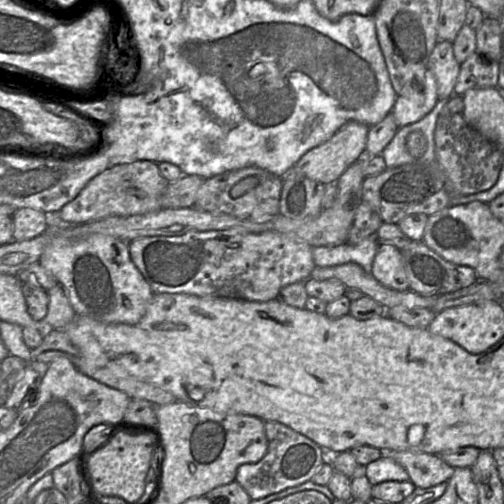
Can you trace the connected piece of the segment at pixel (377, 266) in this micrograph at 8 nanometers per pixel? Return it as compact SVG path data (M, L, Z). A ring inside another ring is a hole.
M380 244L372 263L371 274L387 288L397 291L409 290L401 251L391 244Z

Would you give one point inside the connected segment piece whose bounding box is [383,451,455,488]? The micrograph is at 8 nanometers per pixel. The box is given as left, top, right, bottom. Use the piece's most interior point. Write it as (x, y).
(425, 470)

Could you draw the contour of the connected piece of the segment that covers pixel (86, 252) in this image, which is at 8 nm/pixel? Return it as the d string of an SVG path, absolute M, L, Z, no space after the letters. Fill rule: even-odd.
M49 231L49 243L47 244L45 250L43 251L39 259L39 263L55 277L58 284L62 285L67 290L69 301L76 315L87 316L97 321L100 321L102 323L107 323L107 324L122 323L122 324L129 324L129 325L137 324L145 315L147 307L154 296L154 293L150 285L148 284L148 282L145 280L145 278L142 276L140 271L136 268L133 261L131 260L129 254L128 242L120 240L113 236L97 233L89 236L84 240L80 240L78 242L70 242L65 237L58 236L58 231Z

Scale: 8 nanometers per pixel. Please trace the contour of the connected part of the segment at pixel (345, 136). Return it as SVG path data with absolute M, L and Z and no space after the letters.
M349 121L343 125L329 140L306 152L292 167L305 177L321 184L335 184L344 171L355 161L366 155L366 143L370 126Z

